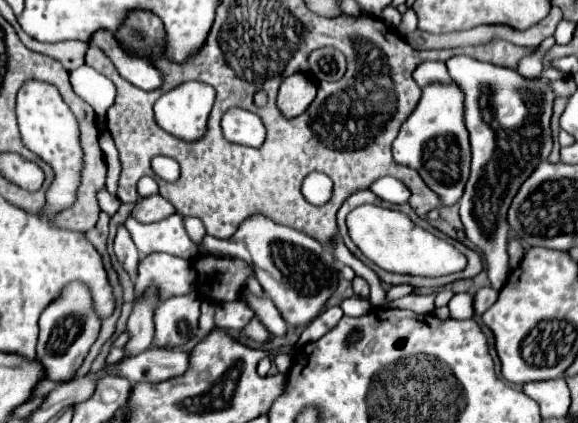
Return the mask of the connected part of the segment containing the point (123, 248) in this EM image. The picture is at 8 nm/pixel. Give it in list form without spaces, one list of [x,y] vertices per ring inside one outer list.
[[[124,223],[118,225],[116,239],[114,239],[114,253],[116,253],[118,261],[124,265],[124,269],[134,277],[136,269],[138,269],[140,255],[138,255],[138,249],[134,247],[134,241],[130,239],[130,233],[126,231]]]

